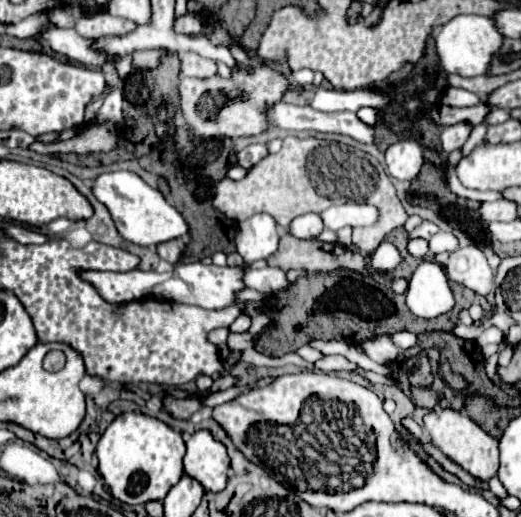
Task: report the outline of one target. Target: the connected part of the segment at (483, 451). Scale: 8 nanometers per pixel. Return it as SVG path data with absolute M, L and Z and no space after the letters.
M431 409L423 417L423 427L427 429L433 445L437 445L451 461L461 465L473 477L487 481L489 477L497 475L497 467L499 467L497 439L493 439L489 433L485 433L473 419L469 419L467 413L455 411L455 409L441 409L437 413L437 409Z

